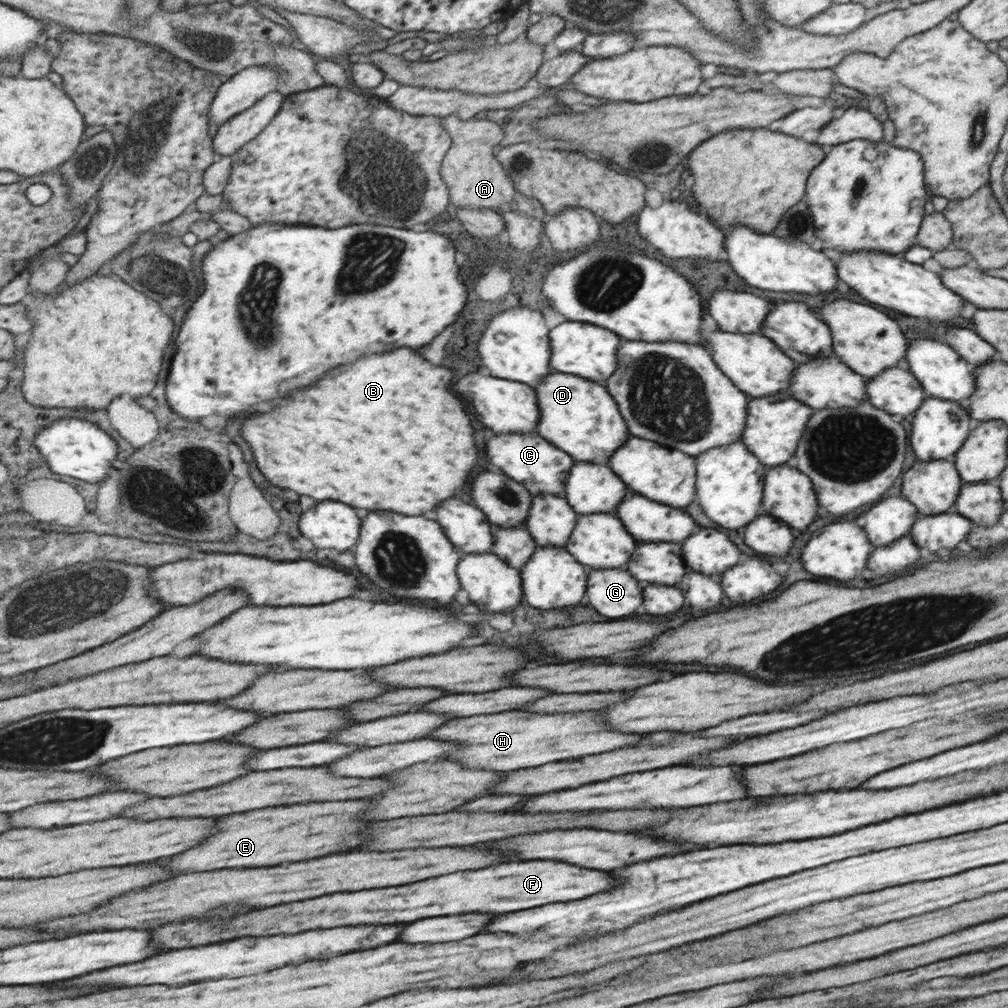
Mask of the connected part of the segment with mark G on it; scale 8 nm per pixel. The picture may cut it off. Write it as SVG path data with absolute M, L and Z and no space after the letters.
M588 569L588 573L587 602L606 618L632 616L638 610L640 600L645 600L645 596L640 598L639 580L625 569Z

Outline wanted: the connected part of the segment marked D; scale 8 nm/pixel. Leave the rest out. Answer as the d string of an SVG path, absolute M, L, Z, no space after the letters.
M554 371L545 377L545 380L534 390L537 391L537 401L541 411L541 422L536 432L560 450L566 451L566 454L569 454L574 460L608 464L613 454L631 437L625 417L616 399L609 393L604 383L592 382L576 374Z

